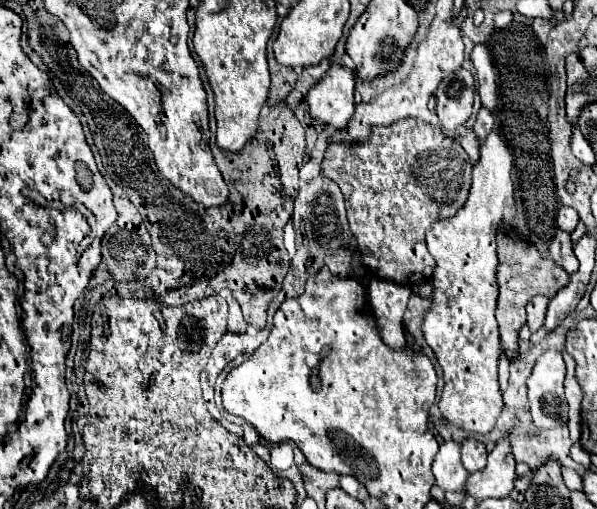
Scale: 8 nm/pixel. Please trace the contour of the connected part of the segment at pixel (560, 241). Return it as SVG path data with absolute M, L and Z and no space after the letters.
M558 230L556 236L554 236L554 240L552 240L552 244L550 244L550 248L548 248L548 252L550 252L550 258L556 264L560 264L568 274L572 274L572 272L578 270L578 260L574 256L572 240L570 240L568 232Z

